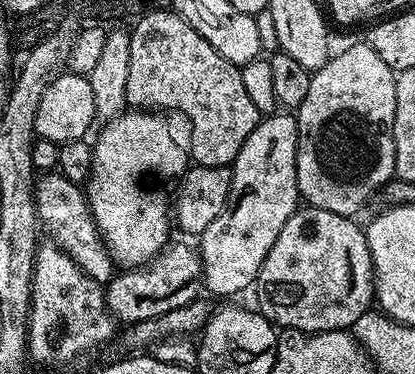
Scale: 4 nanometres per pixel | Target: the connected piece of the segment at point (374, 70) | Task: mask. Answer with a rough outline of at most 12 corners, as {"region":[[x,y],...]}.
{"region":[[366,43],[312,72],[299,196],[354,218],[395,177],[395,75]]}

